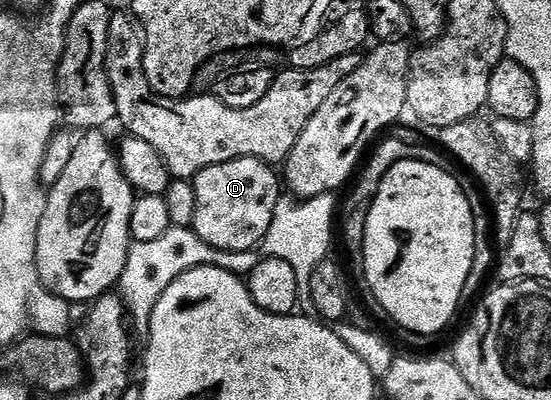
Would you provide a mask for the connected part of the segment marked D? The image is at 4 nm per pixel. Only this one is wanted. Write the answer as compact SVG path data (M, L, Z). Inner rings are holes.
M236 159L227 161L223 165L211 165L203 169L191 180L195 189L195 221L193 231L207 245L220 251L234 253L249 253L252 247L256 248L264 239L267 229L271 229L271 221L275 217L277 203L283 197L283 183L270 164L261 159Z

